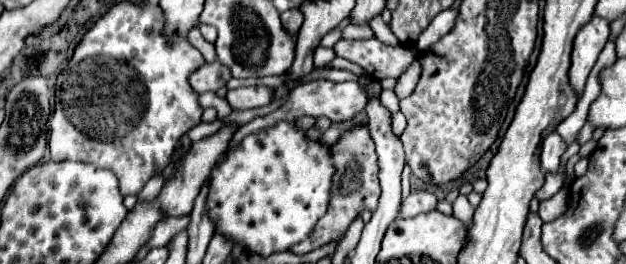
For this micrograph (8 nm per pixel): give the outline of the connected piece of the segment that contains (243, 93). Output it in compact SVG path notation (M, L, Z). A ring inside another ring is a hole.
M240 87L240 89L228 91L226 101L230 103L232 109L238 109L238 111L256 109L272 101L272 89L270 87Z

